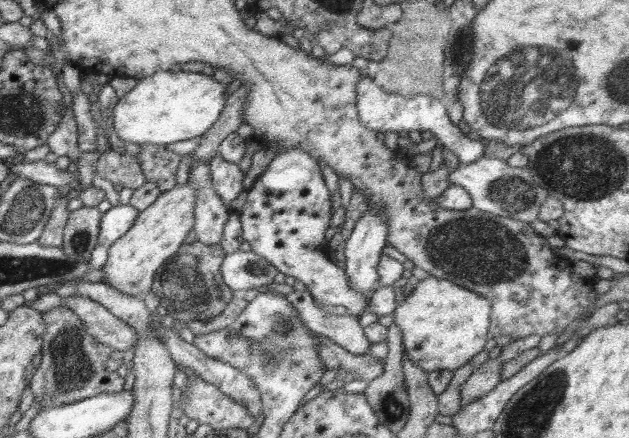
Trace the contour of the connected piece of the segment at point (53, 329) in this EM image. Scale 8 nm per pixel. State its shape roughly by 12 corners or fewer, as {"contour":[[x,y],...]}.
{"contour":[[67,306],[42,314],[38,411],[124,390],[114,349]]}

